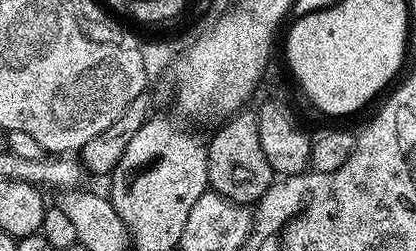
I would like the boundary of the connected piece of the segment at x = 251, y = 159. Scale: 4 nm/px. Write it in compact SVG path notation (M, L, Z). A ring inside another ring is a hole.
M243 108L223 122L226 123L215 132L214 139L209 139L206 151L209 189L233 202L256 204L276 181L275 172L264 156L264 148L260 148L257 113Z

